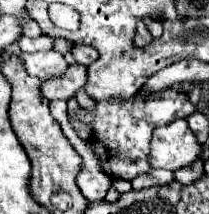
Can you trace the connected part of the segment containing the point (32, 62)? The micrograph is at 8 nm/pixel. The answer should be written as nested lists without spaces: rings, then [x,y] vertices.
[[[42,51],[42,53],[22,53],[20,55],[24,67],[26,67],[26,73],[32,75],[32,77],[38,77],[40,81],[46,81],[58,73],[62,73],[68,63],[66,59],[56,53],[56,51]]]

